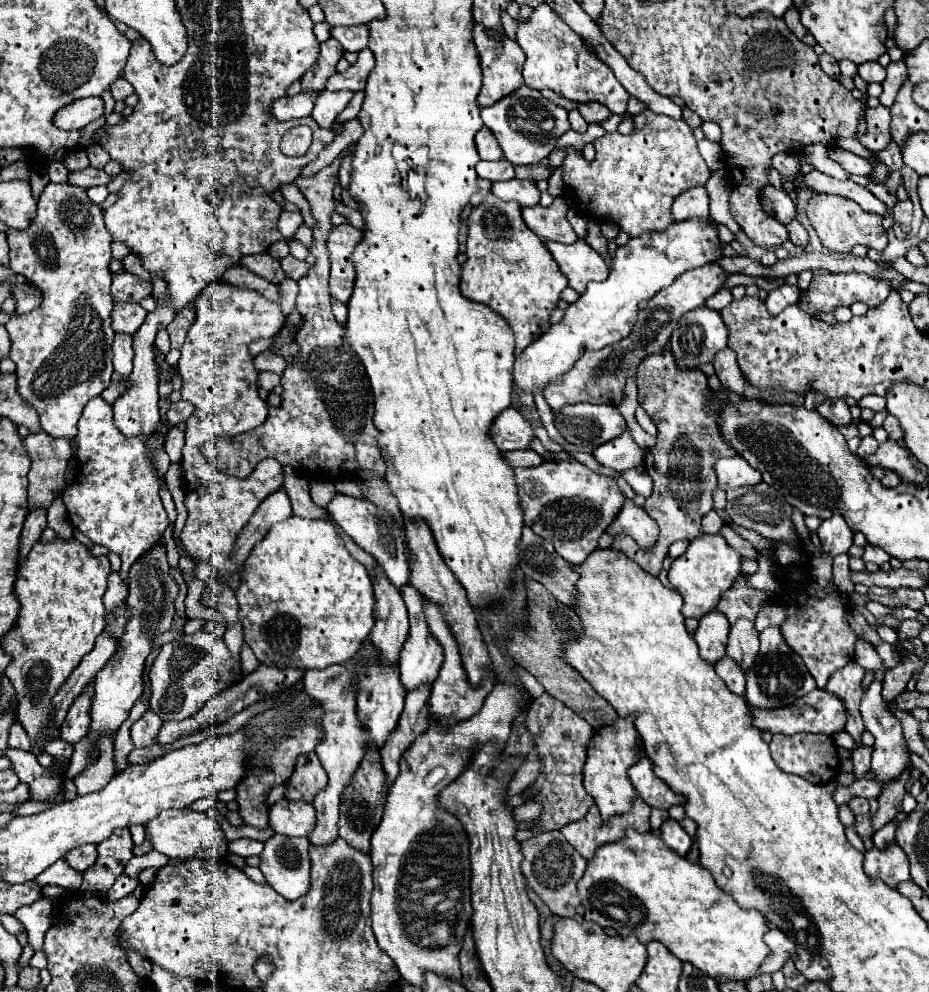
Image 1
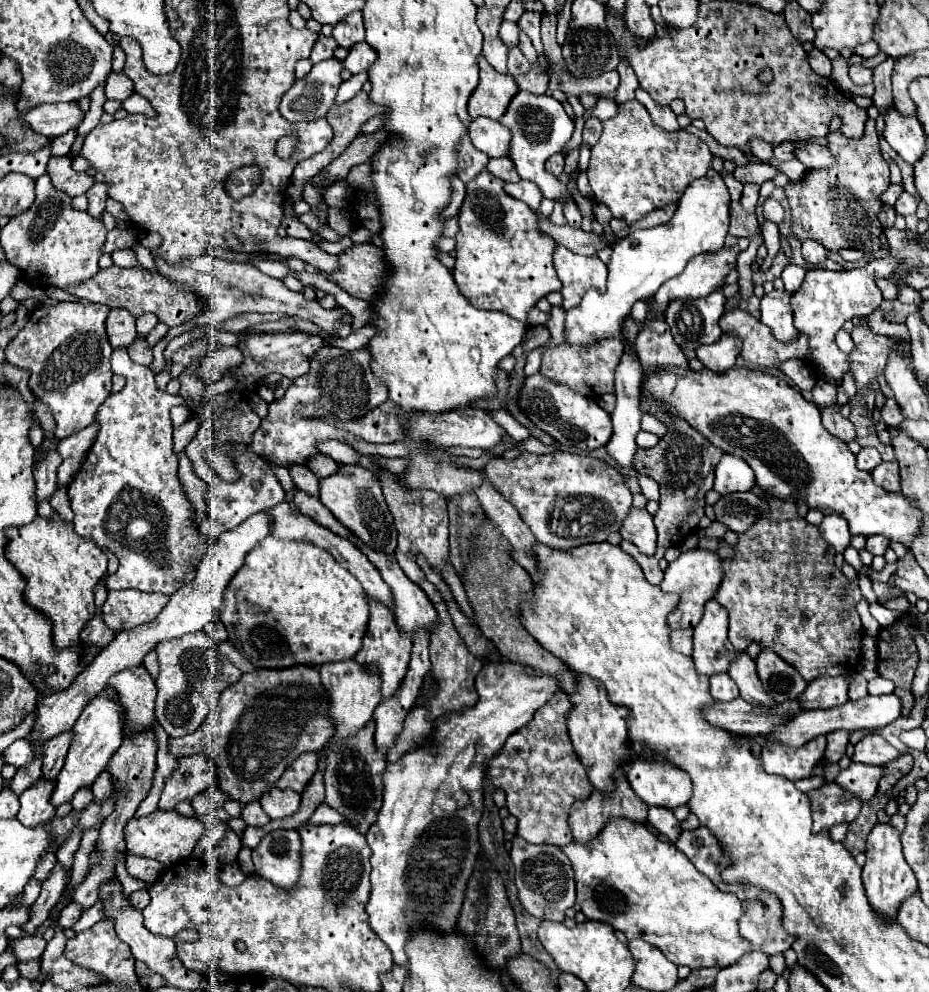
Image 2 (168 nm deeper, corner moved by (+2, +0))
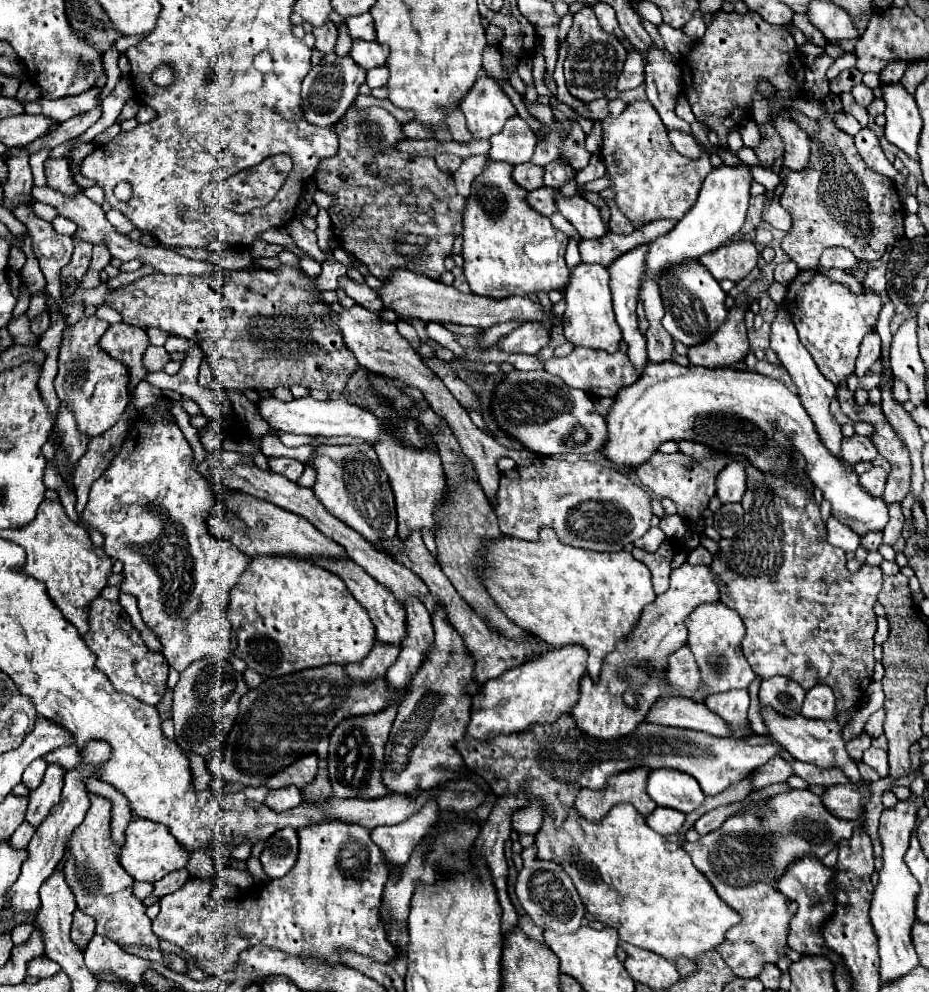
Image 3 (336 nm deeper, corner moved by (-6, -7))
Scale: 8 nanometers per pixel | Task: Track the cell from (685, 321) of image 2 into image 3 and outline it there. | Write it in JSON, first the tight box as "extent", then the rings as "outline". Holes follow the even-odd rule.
{"extent":[657,261,727,345],"outline":[[[689,261],[689,265],[681,265],[681,269],[673,269],[673,273],[665,273],[661,281],[657,281],[665,305],[663,327],[667,333],[681,341],[683,345],[699,345],[707,341],[717,327],[727,319],[725,309],[725,293],[719,283],[713,279],[709,271],[699,261]]]}

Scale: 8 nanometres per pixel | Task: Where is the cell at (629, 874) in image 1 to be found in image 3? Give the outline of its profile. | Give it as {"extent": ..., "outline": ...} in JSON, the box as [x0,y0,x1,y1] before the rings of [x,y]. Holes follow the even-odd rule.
{"extent":[535,803,741,961],"outline":[[[619,803],[599,823],[587,821],[575,807],[569,807],[569,813],[559,827],[553,825],[553,809],[545,809],[543,825],[535,835],[535,845],[541,859],[555,861],[573,879],[587,915],[607,927],[617,927],[621,941],[653,951],[669,961],[675,961],[679,955],[695,961],[695,957],[715,951],[715,947],[725,941],[727,929],[741,921],[741,915],[729,909],[729,905],[719,899],[707,877],[693,867],[683,847],[661,839],[659,833],[653,833],[643,815],[639,815],[629,803]]]}

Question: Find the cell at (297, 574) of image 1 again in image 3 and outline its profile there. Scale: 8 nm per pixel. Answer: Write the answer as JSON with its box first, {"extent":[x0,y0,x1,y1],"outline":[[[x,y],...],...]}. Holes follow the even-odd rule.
{"extent":[227,559,375,677],"outline":[[[251,559],[239,583],[231,589],[227,617],[237,641],[233,653],[265,677],[281,677],[329,663],[355,663],[375,643],[375,627],[345,583],[301,559]]]}

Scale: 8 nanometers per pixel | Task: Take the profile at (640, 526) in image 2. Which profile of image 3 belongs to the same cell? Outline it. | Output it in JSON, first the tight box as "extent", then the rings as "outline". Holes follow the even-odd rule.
{"extent":[633,527,665,553],"outline":[[[651,527],[641,539],[637,539],[633,545],[639,549],[645,549],[649,553],[653,553],[661,543],[665,541],[665,533],[659,527]]]}

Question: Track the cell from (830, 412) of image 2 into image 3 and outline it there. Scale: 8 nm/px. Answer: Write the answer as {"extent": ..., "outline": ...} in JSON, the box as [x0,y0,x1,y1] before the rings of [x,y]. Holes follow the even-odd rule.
{"extent":[843,435,877,463],"outline":[[[853,435],[851,439],[843,439],[843,459],[847,463],[859,463],[859,461],[873,461],[877,457],[877,449],[873,449],[873,443],[865,435]]]}

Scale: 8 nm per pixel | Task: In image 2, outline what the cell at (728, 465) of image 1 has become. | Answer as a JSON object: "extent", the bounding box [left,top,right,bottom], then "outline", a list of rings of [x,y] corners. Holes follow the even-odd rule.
{"extent":[715,454,755,494],"outline":[[[723,454],[721,462],[715,468],[715,490],[719,494],[747,492],[755,486],[755,476],[749,464],[733,454]]]}

